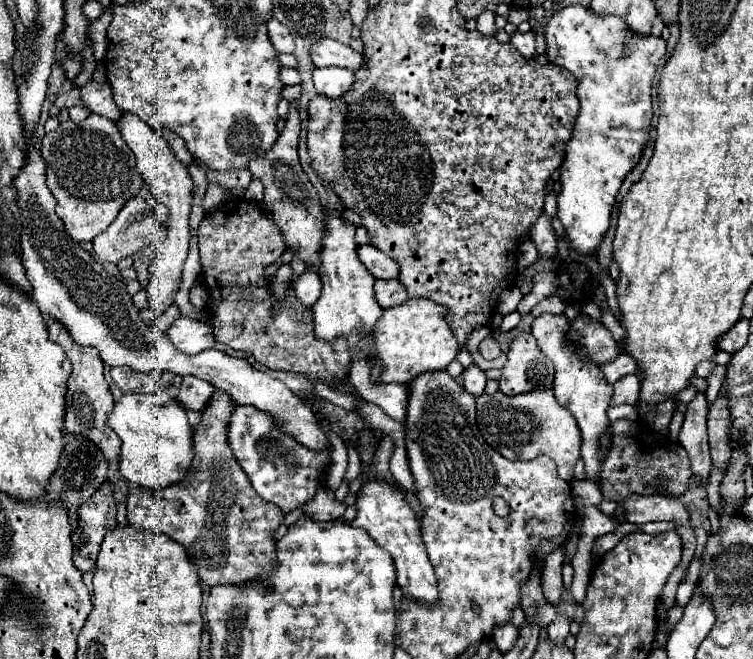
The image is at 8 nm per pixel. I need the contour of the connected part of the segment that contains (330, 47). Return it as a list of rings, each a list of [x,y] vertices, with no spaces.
[[[323,37],[321,41],[313,43],[313,49],[309,49],[309,55],[315,67],[345,67],[345,69],[357,71],[363,65],[361,53],[329,37]]]

